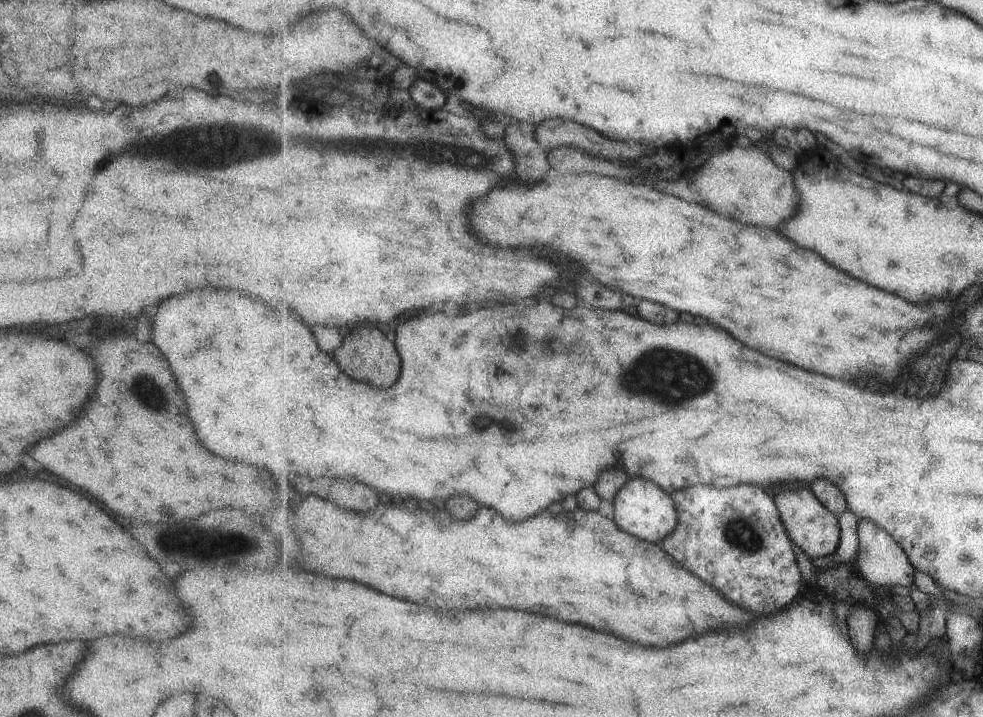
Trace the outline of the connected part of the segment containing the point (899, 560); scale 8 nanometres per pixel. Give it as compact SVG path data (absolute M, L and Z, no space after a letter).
M860 521L860 553L858 556L857 566L861 570L861 578L875 587L885 586L909 586L913 587L916 582L916 568L912 562L909 562L907 554L903 547L885 530L875 526L873 522Z

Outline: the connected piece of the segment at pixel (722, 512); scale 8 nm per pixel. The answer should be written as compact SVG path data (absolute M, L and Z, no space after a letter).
M743 484L743 486L733 486L733 488L711 488L711 486L693 486L691 490L683 490L679 494L672 494L676 502L678 510L678 525L669 537L665 537L661 541L662 547L675 559L677 562L682 563L687 570L693 574L699 575L707 584L715 586L719 592L727 594L727 598L731 598L731 602L739 602L739 606L743 606L745 610L751 610L755 614L773 614L777 610L783 610L785 606L789 606L801 592L803 586L803 576L797 564L797 554L793 550L793 541L787 532L787 527L782 521L782 514L780 513L776 500L773 500L767 492L763 494L761 486L753 486L753 484Z

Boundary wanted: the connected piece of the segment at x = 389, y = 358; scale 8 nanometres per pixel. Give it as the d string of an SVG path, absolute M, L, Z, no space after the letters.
M361 326L355 328L351 334L347 334L343 346L335 350L335 356L339 358L343 370L351 374L351 378L359 378L363 382L387 386L387 384L395 384L401 376L401 354L397 346L379 328L371 328L371 326L365 326L363 330Z

